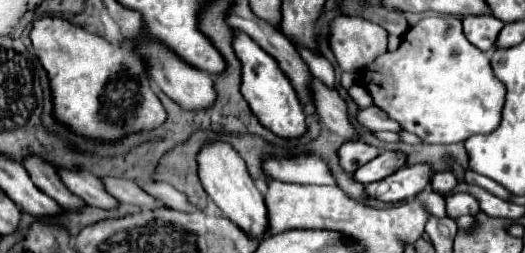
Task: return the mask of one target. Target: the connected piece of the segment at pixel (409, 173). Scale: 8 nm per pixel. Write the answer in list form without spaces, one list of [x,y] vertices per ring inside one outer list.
[[[429,163],[405,165],[385,179],[369,183],[367,193],[375,199],[397,203],[397,201],[409,199],[409,197],[417,195],[419,191],[423,191],[425,187],[429,187],[431,175],[433,175],[433,169]]]

